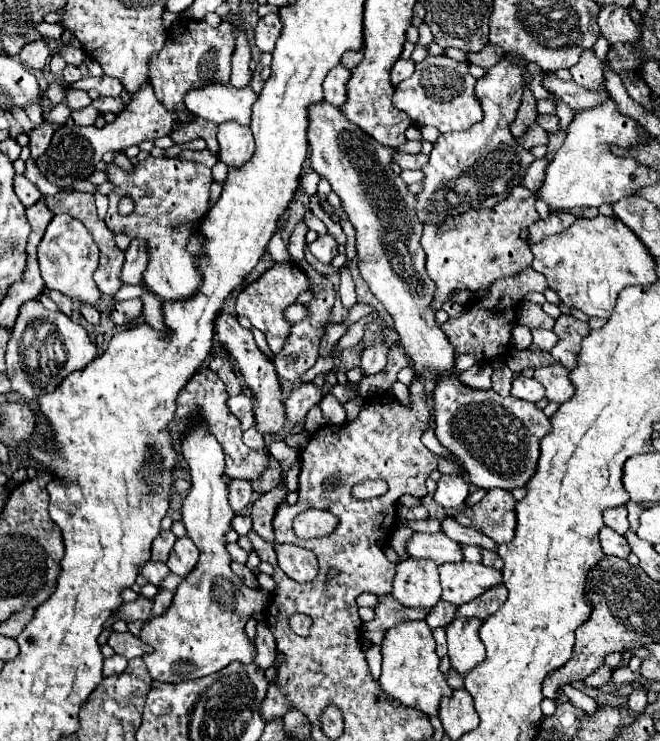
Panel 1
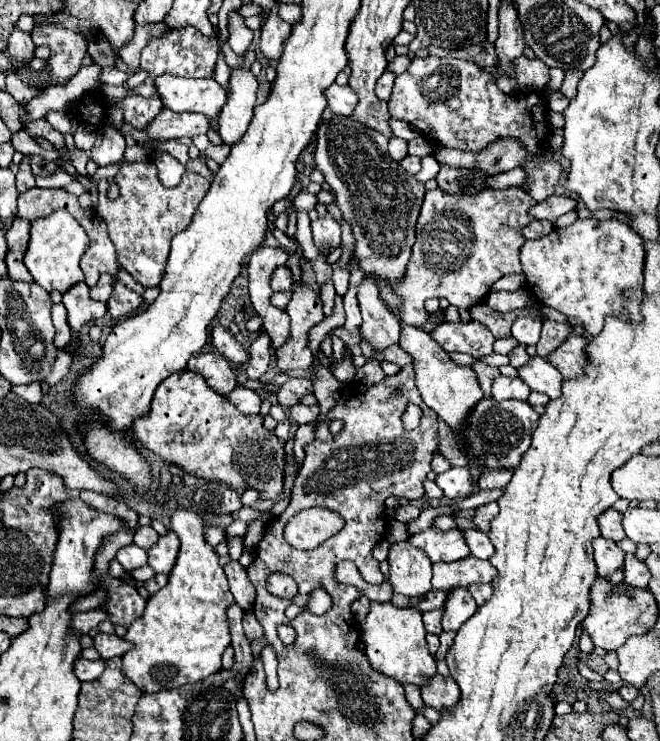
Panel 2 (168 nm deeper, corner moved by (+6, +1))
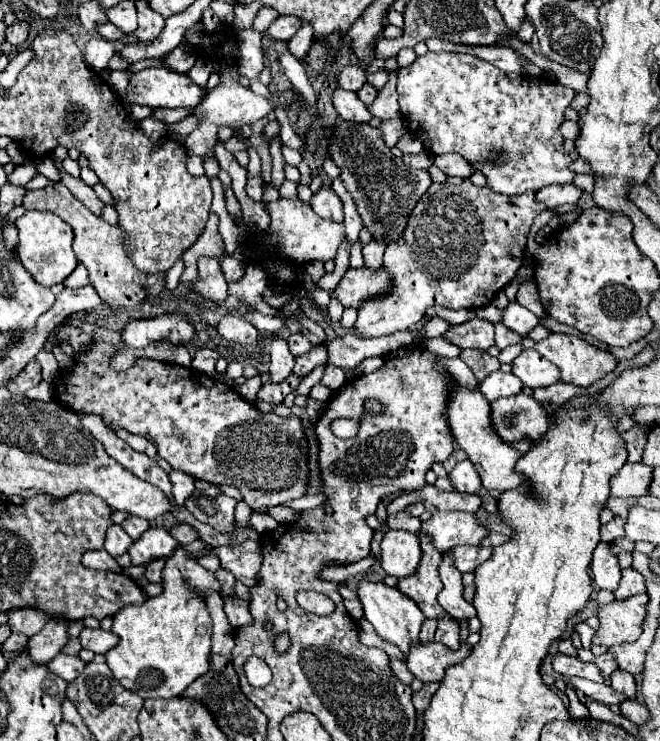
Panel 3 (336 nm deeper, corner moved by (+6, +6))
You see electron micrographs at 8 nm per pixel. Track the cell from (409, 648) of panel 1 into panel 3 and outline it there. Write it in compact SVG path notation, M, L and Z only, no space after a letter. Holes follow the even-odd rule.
M357 580L357 596L363 604L365 618L373 624L373 628L377 630L379 636L383 636L385 640L397 644L403 650L403 654L409 652L407 650L409 644L417 644L419 628L421 628L425 616L411 598L407 598L397 588L391 588L383 582L371 582L371 580Z

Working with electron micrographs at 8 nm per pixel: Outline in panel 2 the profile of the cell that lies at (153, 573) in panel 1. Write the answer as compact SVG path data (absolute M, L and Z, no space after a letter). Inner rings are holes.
M131 543L131 545L117 551L117 561L123 565L123 569L127 573L133 573L135 569L147 565L147 551Z

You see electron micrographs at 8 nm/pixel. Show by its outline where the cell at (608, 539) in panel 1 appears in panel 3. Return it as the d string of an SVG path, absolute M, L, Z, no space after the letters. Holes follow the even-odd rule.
M597 544L591 560L591 576L593 584L601 590L615 590L621 580L621 568L617 564L617 556L611 554L609 544Z

